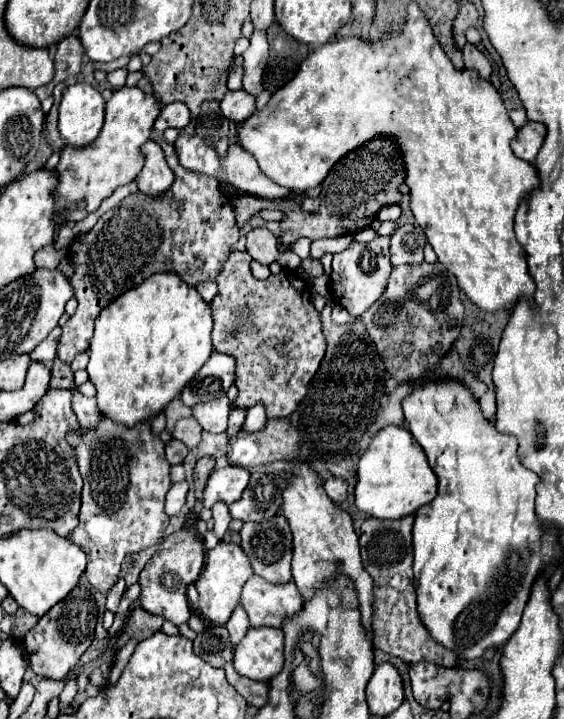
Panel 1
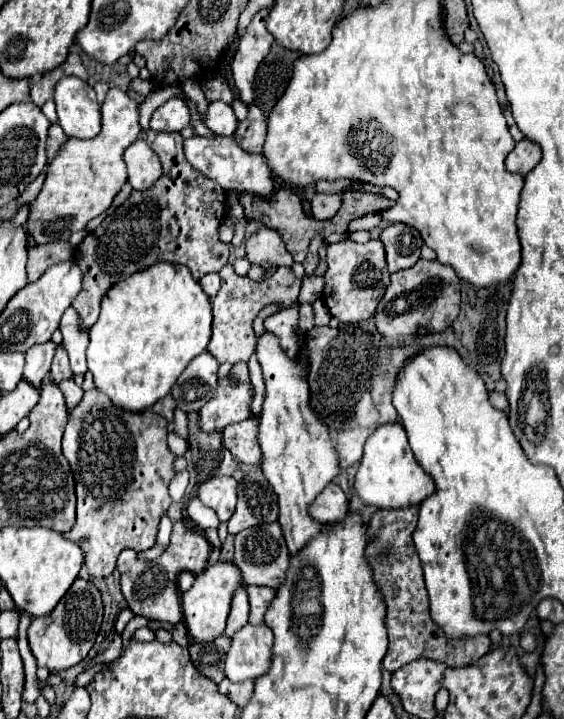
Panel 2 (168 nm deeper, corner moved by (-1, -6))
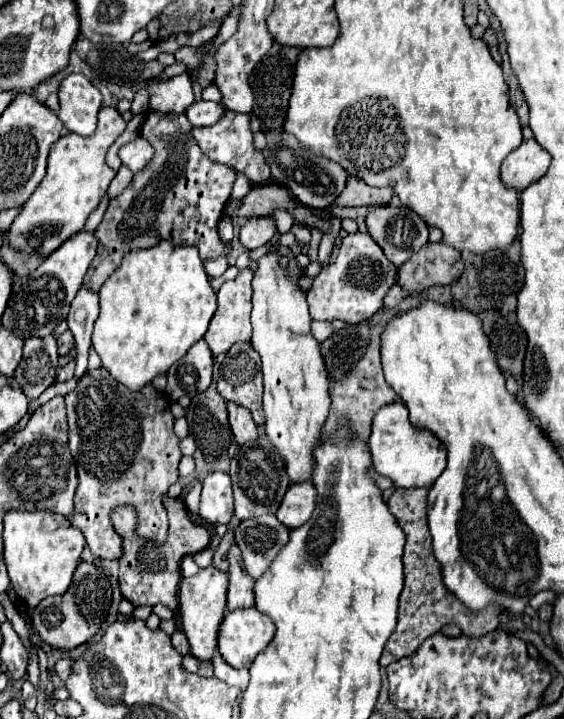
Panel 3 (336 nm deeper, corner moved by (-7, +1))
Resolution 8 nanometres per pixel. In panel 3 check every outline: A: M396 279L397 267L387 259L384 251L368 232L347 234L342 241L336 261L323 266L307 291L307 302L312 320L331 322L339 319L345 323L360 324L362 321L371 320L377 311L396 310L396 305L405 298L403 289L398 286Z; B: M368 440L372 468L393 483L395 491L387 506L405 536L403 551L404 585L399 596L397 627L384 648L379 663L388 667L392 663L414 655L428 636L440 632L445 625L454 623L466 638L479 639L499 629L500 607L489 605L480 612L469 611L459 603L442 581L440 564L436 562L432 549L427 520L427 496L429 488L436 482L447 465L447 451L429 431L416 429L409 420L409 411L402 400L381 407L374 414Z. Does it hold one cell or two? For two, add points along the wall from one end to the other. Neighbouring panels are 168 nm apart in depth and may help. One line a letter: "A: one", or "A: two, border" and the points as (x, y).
A: two, border (396, 284), (385, 293), (382, 300), (383, 309)
B: two, border (396, 488), (419, 486), (428, 488)

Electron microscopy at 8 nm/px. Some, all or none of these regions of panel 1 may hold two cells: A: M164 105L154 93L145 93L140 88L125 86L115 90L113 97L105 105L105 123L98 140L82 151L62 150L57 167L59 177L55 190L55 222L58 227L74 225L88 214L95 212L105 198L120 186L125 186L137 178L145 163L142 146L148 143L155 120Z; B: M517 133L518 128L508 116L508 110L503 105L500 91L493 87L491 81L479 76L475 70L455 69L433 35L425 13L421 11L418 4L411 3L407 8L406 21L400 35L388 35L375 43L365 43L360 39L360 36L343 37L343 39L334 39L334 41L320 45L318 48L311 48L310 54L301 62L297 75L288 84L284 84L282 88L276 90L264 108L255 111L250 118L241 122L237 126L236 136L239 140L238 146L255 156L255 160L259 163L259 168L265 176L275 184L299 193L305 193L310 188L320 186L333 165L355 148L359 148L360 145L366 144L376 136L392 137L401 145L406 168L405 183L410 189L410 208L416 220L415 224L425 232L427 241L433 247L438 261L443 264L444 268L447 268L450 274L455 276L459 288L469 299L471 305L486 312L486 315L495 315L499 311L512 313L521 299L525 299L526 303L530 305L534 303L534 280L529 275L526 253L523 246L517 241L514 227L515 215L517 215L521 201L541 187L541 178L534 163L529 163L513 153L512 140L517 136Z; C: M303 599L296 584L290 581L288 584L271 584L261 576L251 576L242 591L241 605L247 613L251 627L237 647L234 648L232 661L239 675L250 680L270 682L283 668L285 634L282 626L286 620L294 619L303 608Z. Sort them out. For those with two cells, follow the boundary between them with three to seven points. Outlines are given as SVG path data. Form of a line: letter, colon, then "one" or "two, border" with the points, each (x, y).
A: one
B: one
C: two, border (251, 627), (271, 626), (281, 628)

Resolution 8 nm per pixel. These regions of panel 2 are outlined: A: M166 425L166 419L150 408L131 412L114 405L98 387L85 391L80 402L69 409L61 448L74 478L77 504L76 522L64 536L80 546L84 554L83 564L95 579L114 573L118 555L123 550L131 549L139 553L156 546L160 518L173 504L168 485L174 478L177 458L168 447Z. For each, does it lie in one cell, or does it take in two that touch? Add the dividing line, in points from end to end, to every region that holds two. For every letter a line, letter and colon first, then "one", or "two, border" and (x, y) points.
A: one

